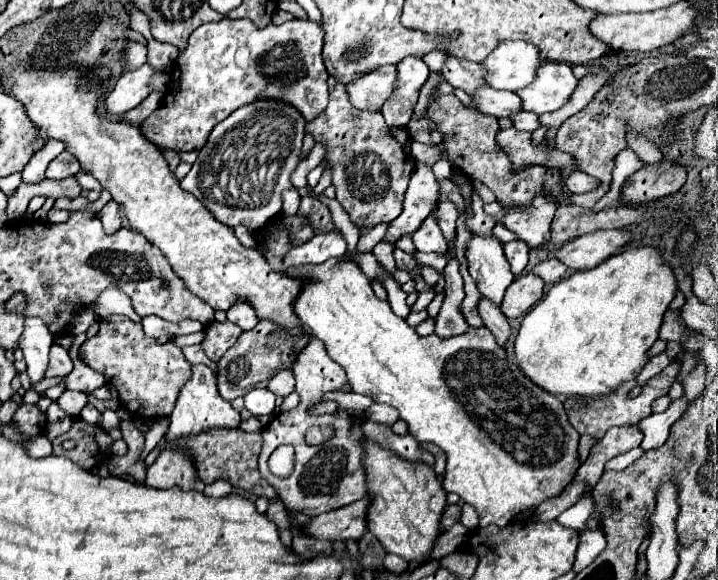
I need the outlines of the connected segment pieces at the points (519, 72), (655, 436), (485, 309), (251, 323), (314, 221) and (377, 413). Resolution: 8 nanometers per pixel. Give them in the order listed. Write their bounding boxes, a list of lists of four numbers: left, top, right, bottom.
[[483,42,541,92],[639,396,687,450],[479,298,509,348],[227,300,257,330],[299,198,333,232],[365,404,399,426]]

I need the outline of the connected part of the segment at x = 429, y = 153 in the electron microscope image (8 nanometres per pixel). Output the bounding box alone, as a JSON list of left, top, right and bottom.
[409,140,437,164]

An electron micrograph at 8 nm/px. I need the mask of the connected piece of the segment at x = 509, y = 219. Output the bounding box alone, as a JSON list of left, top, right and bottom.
[503,196,555,248]

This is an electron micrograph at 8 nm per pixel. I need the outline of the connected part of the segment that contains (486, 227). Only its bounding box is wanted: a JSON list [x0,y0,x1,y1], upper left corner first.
[467,192,495,236]

